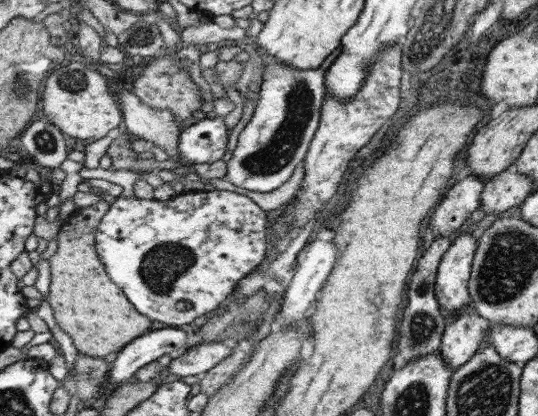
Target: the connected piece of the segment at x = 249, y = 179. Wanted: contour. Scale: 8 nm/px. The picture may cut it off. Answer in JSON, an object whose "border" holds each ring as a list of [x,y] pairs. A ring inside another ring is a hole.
{"border":[[[336,47],[315,69],[295,69],[279,63],[264,49],[255,48],[256,54],[267,64],[259,84],[258,98],[246,122],[236,129],[232,138],[224,179],[250,192],[272,192],[282,186],[292,170],[307,154],[308,146],[320,120],[319,108],[325,86],[324,71],[336,58]]]}

